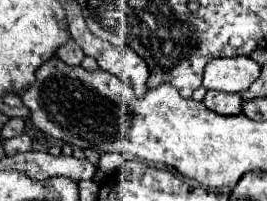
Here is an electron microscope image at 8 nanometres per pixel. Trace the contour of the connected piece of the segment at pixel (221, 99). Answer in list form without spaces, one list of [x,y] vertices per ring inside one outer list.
[[[208,91],[204,105],[220,115],[240,115],[242,113],[242,97],[234,95],[234,93]]]

